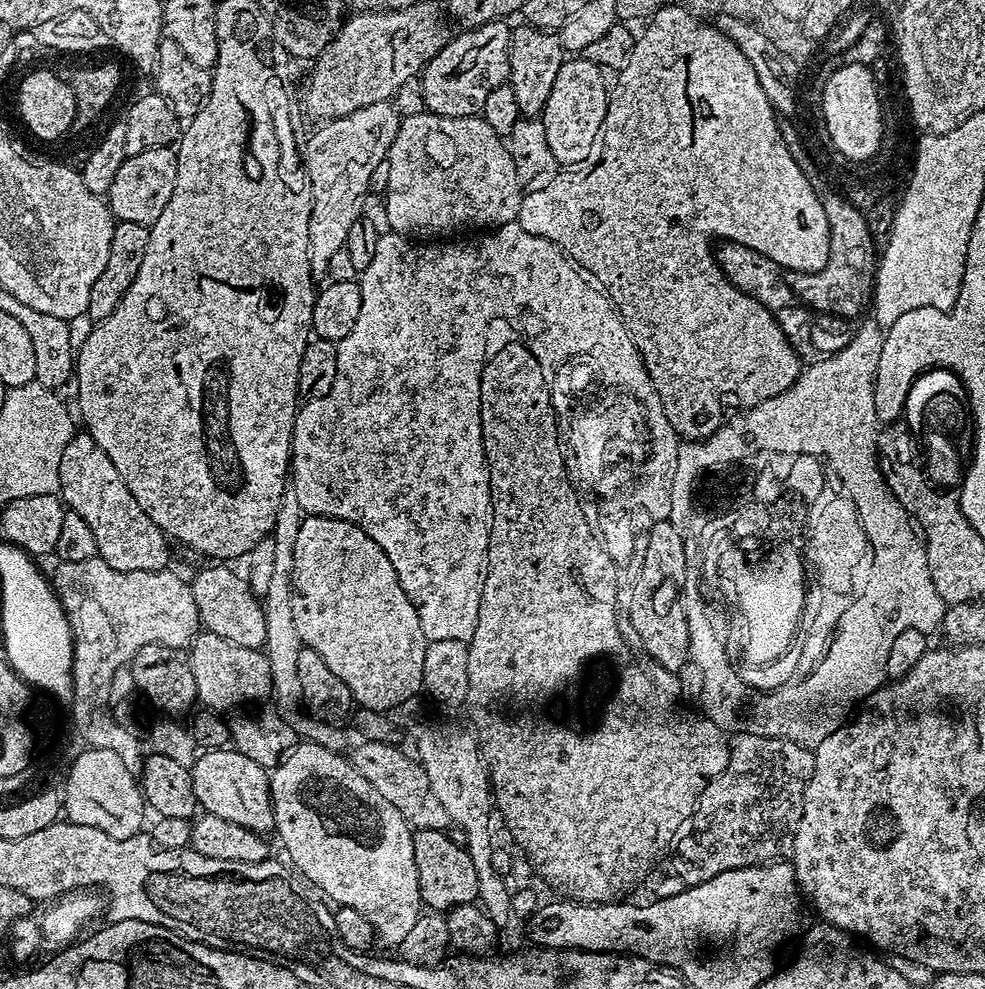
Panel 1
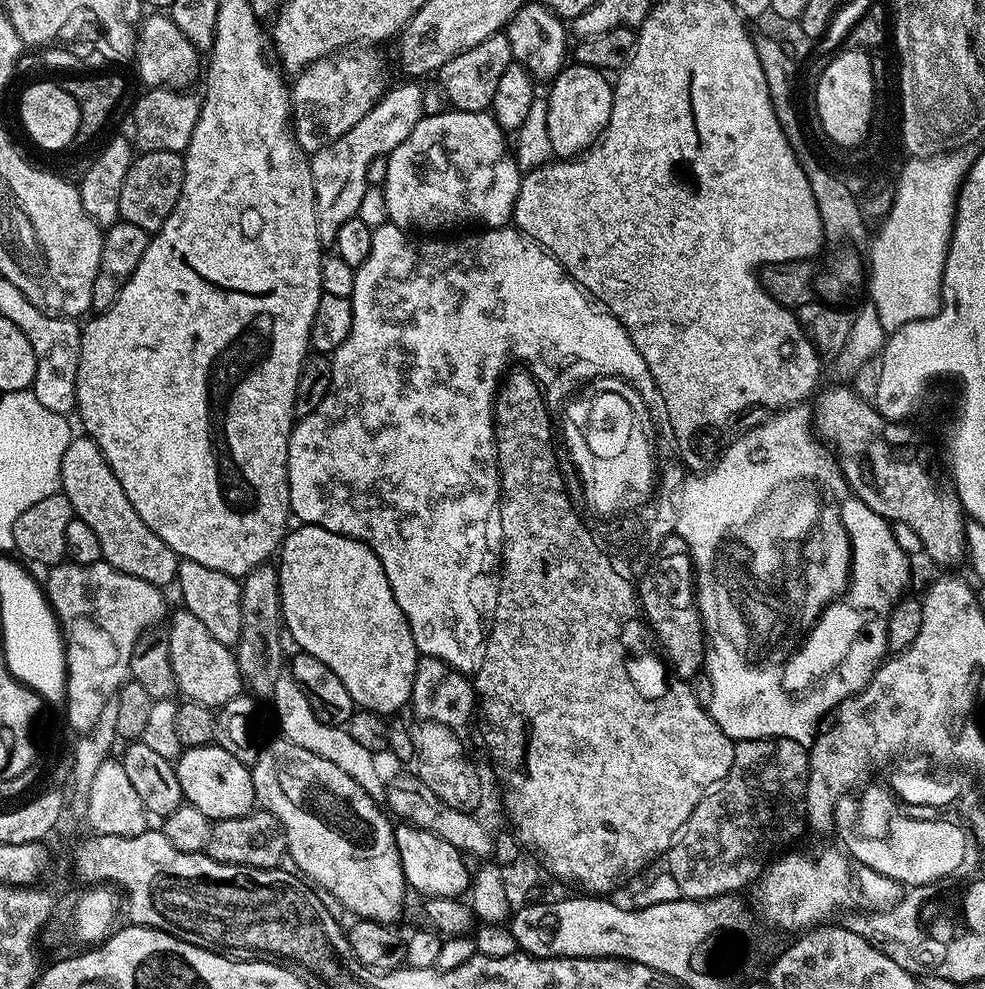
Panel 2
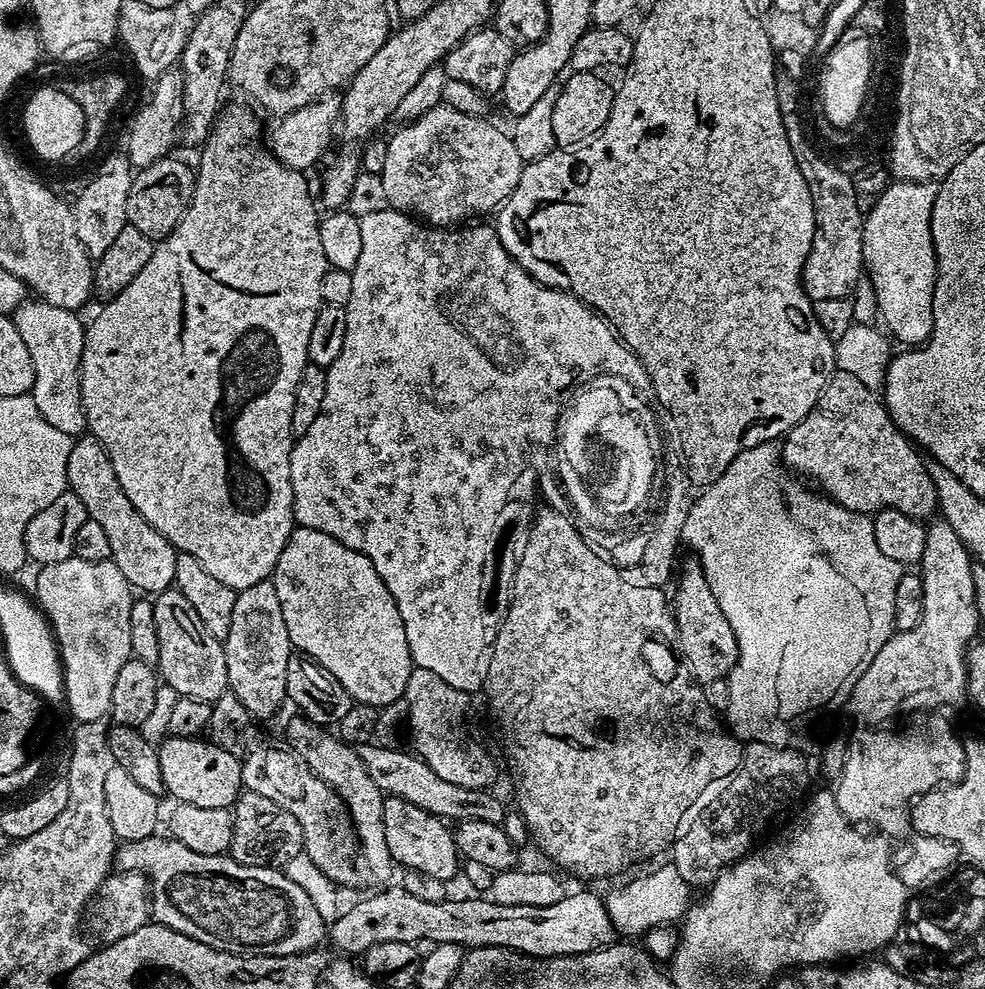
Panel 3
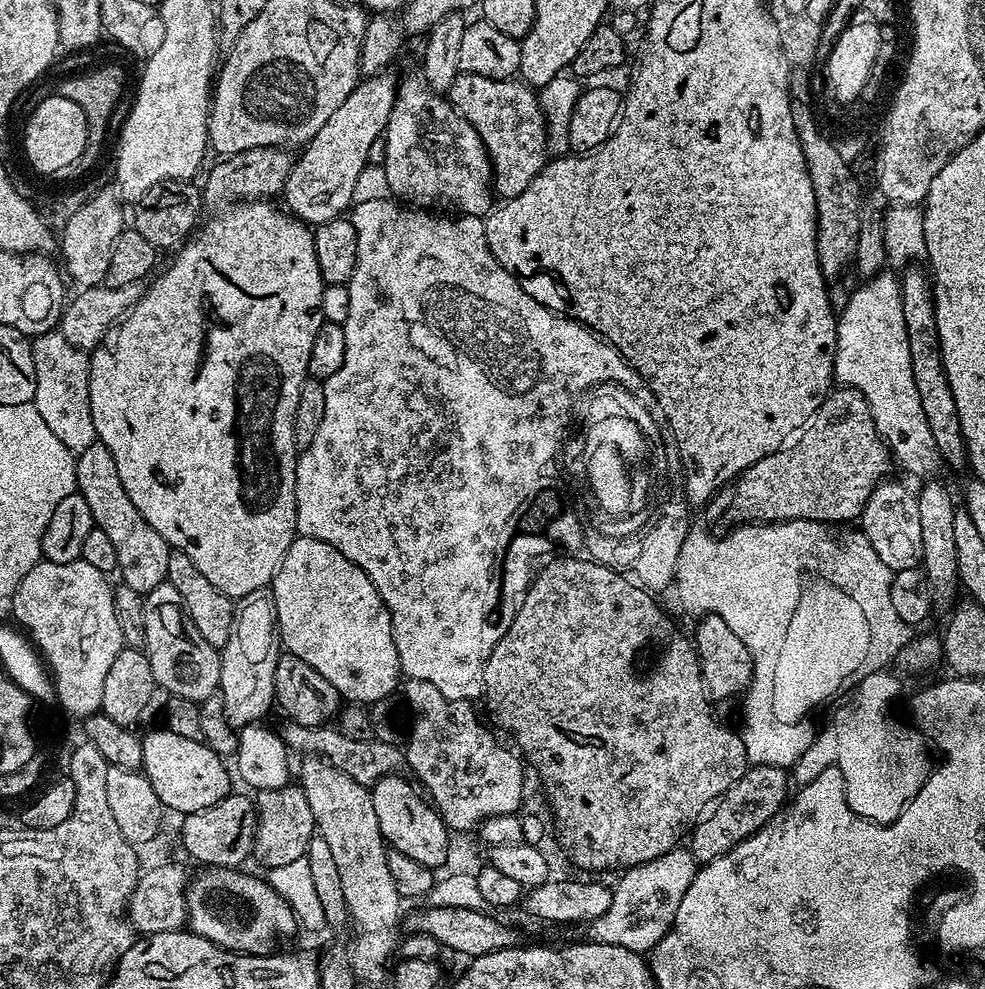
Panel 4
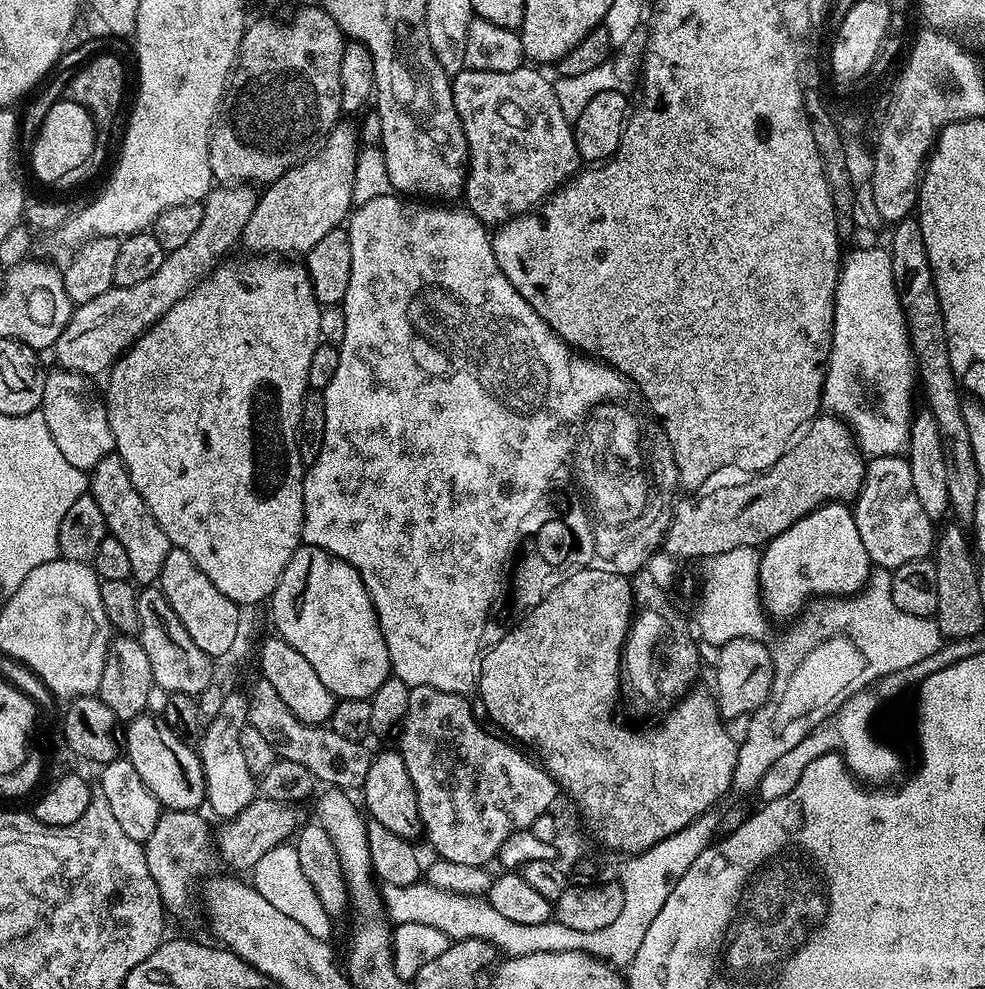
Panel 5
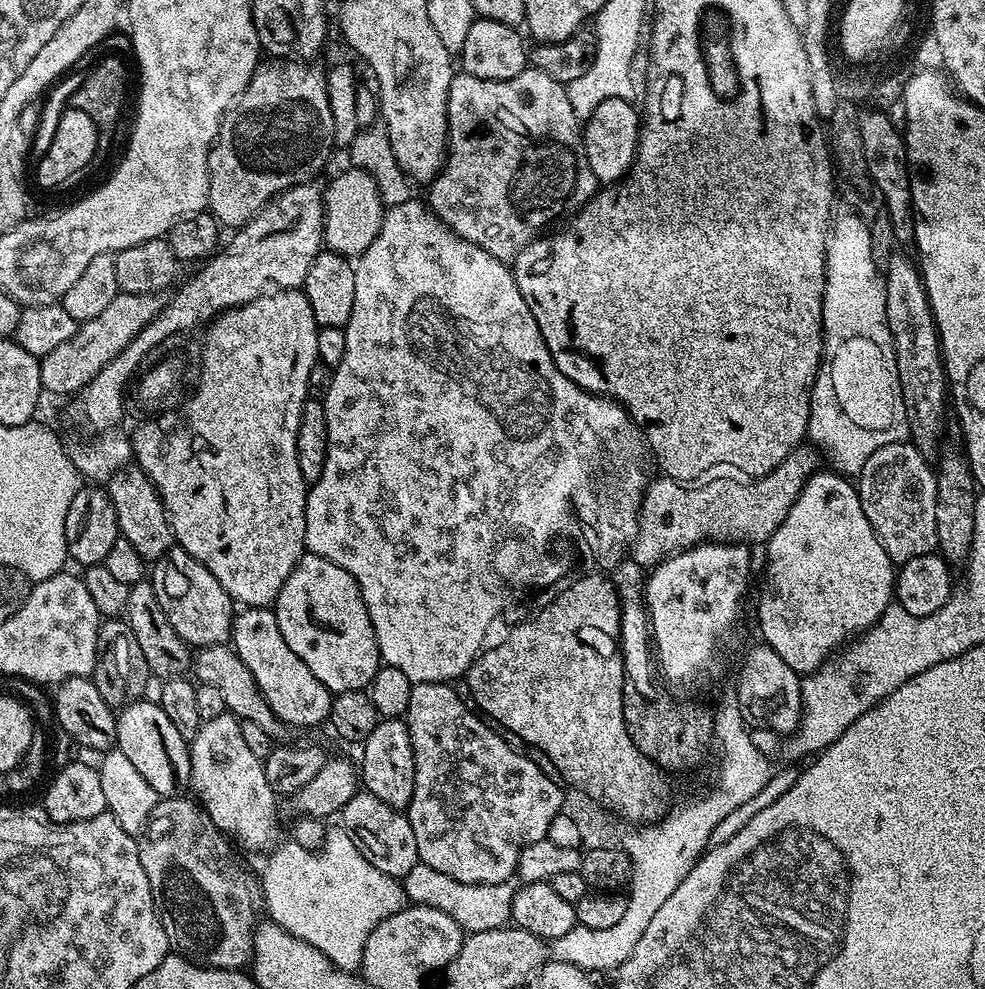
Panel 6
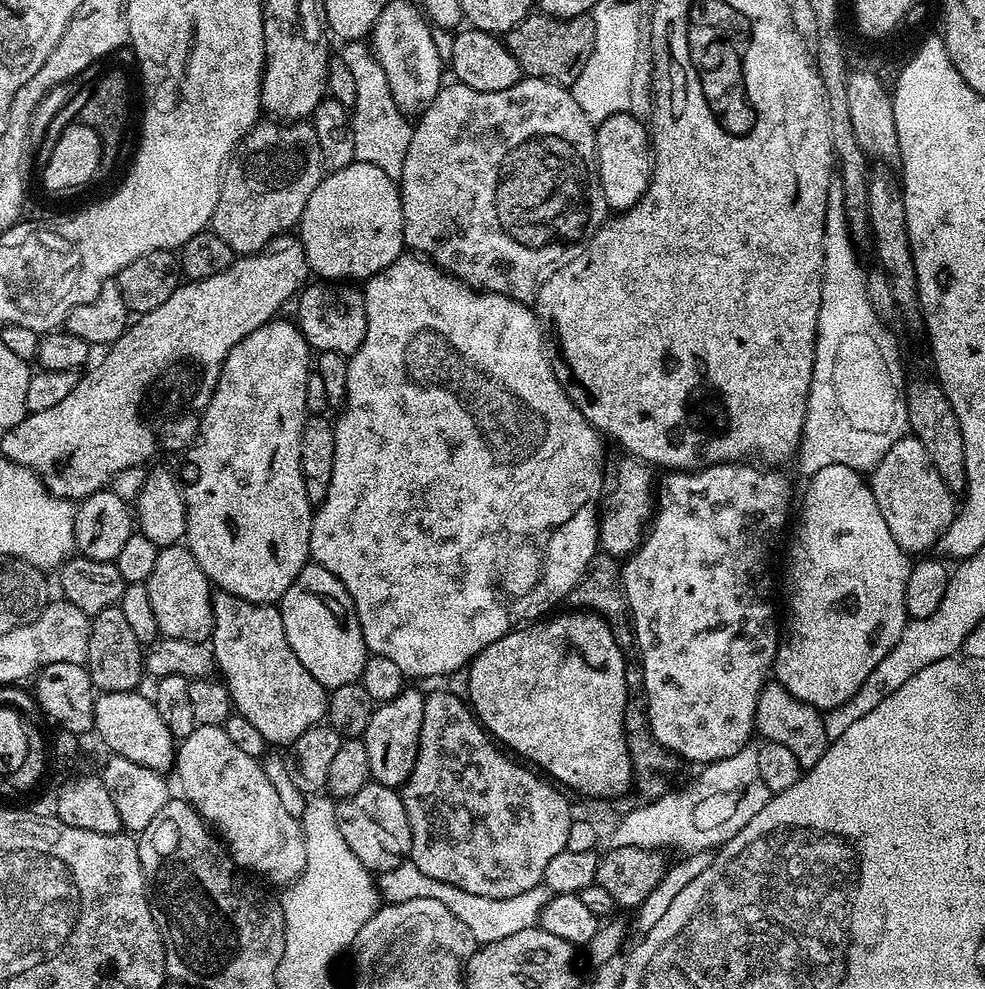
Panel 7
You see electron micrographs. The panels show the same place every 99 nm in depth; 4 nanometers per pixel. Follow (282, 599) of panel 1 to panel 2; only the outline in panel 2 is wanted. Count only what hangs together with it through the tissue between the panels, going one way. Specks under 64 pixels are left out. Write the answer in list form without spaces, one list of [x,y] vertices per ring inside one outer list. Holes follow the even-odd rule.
[[[281,674],[276,680],[270,703],[276,711],[276,724],[280,727],[279,735],[283,739],[326,758],[328,762],[334,762],[338,770],[346,770],[346,774],[350,774],[350,778],[354,778],[354,782],[358,782],[358,786],[365,788],[370,795],[377,798],[385,795],[386,780],[380,777],[380,772],[376,769],[377,757],[374,753],[366,746],[354,742],[354,738],[350,738],[347,727],[327,724],[319,720],[314,710],[310,710],[310,702],[302,686],[298,686],[298,682],[291,674]]]

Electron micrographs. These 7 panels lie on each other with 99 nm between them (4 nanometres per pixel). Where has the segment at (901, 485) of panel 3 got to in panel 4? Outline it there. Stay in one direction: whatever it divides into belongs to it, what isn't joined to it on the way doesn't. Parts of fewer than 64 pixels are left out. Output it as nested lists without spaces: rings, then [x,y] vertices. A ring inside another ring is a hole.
[[[845,386],[829,391],[828,397],[802,422],[800,431],[788,437],[788,443],[779,452],[759,460],[740,473],[732,492],[728,516],[734,522],[823,522],[837,526],[843,520],[859,521],[862,510],[873,488],[889,475],[890,453],[882,437],[876,432],[870,406],[863,394]]]

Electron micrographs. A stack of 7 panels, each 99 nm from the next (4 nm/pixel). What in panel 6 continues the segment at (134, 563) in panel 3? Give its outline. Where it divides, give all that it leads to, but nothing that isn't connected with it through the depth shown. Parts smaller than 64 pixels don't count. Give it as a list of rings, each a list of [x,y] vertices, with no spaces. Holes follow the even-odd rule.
[[[125,466],[118,469],[107,480],[106,491],[110,502],[114,504],[114,514],[118,514],[118,526],[120,534],[142,554],[145,562],[154,562],[166,554],[166,550],[174,547],[172,527],[168,521],[168,515],[160,496],[156,493],[156,487],[150,482],[141,468]]]

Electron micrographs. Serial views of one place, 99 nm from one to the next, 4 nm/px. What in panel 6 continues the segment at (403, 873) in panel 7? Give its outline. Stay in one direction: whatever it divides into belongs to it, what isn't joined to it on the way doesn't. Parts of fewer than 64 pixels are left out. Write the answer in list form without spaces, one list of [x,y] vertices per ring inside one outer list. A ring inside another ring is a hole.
[[[421,863],[416,864],[414,870],[410,870],[410,874],[403,876],[402,883],[404,895],[413,905],[421,904],[427,908],[437,908],[446,914],[450,914],[450,918],[454,918],[454,922],[458,922],[465,933],[471,934],[482,930],[503,928],[511,921],[512,899],[516,893],[516,888],[511,883],[467,884],[466,882],[458,882],[454,878],[450,878],[450,874],[438,874],[438,870],[434,870],[434,866],[426,866]]]

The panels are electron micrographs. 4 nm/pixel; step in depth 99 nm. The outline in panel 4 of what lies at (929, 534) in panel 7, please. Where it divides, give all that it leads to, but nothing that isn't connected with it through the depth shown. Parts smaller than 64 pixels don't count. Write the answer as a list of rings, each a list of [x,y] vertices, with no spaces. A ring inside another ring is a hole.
[[[893,478],[885,479],[873,488],[858,521],[859,531],[874,546],[874,554],[886,562],[892,572],[920,568],[922,558],[922,525],[918,515],[917,493]]]

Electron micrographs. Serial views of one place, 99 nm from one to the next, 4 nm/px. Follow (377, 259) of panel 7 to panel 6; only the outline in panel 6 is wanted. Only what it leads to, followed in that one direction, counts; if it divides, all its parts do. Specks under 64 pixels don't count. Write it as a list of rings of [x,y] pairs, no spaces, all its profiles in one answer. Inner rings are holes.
[[[347,168],[324,188],[324,244],[341,256],[358,258],[377,237],[384,219],[384,205],[375,180],[364,170]]]

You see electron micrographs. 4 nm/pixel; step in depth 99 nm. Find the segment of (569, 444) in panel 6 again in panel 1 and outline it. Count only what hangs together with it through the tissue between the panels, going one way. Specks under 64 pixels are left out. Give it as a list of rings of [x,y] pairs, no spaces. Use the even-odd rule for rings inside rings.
[[[519,222],[501,224],[485,231],[477,240],[460,240],[457,244],[411,244],[407,235],[390,231],[378,238],[378,247],[370,266],[359,273],[358,283],[362,294],[362,310],[358,310],[358,322],[354,322],[354,330],[346,334],[336,344],[338,354],[338,374],[334,374],[334,386],[330,386],[330,394],[322,398],[314,398],[299,405],[296,421],[292,427],[292,455],[290,457],[290,486],[294,494],[298,494],[301,513],[310,516],[329,516],[357,524],[390,558],[390,566],[398,574],[398,582],[402,590],[410,598],[418,614],[418,622],[422,626],[424,639],[462,640],[472,639],[478,606],[480,605],[480,585],[482,569],[486,564],[488,553],[488,533],[490,531],[490,513],[492,510],[492,493],[488,487],[488,462],[484,459],[484,439],[482,438],[482,418],[480,417],[480,387],[485,364],[480,361],[483,351],[484,312],[492,312],[496,304],[536,304],[536,312],[540,312],[540,320],[544,320],[544,336],[540,336],[540,344],[544,344],[544,361],[560,361],[561,357],[571,352],[588,351],[588,348],[599,348],[603,356],[609,356],[611,365],[620,376],[620,380],[633,388],[636,394],[646,402],[660,405],[658,394],[648,377],[646,366],[630,338],[624,319],[616,310],[607,291],[601,290],[577,265],[568,253],[562,251],[554,242],[542,238],[538,234],[530,234]]]

